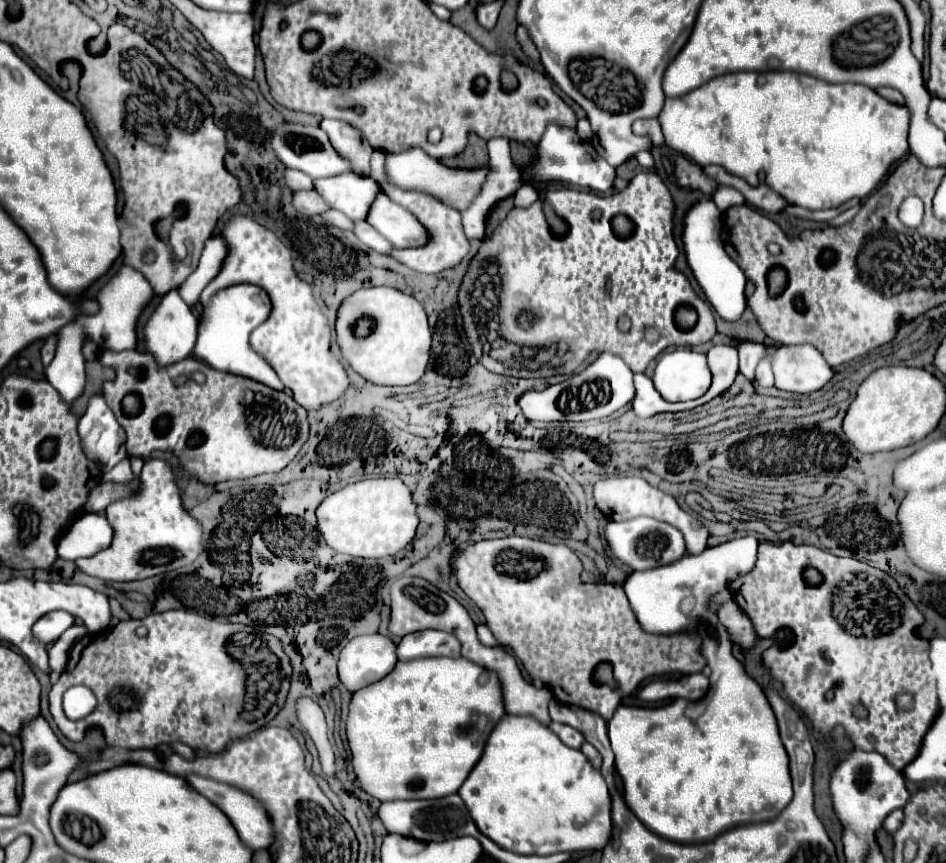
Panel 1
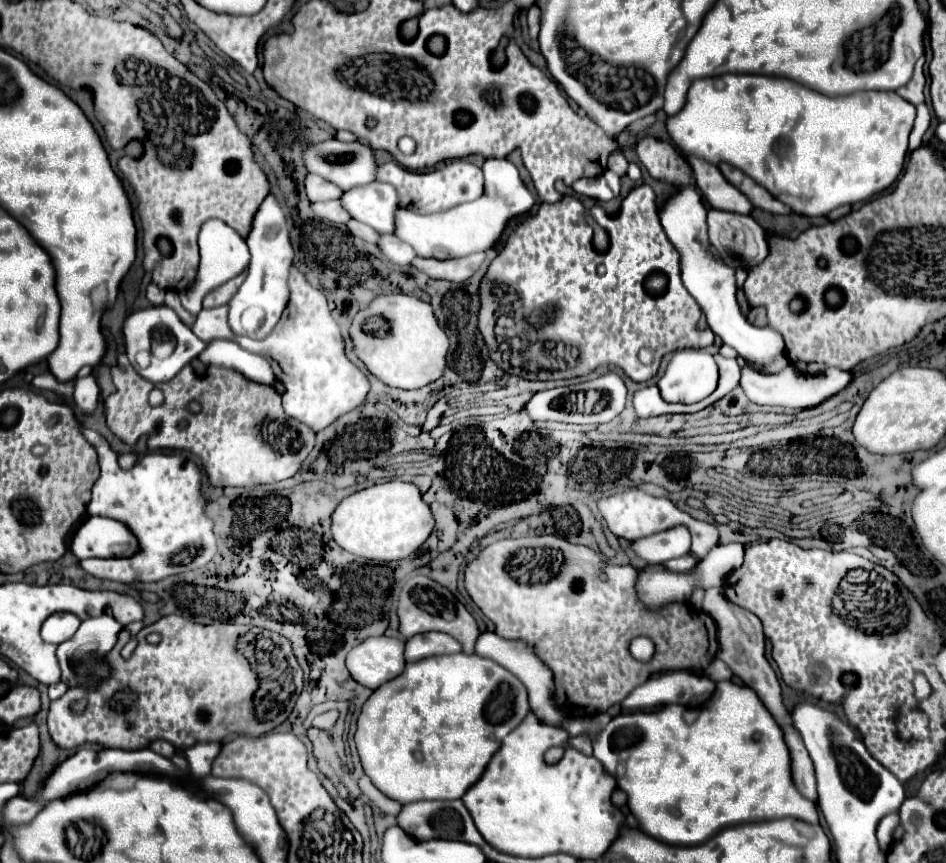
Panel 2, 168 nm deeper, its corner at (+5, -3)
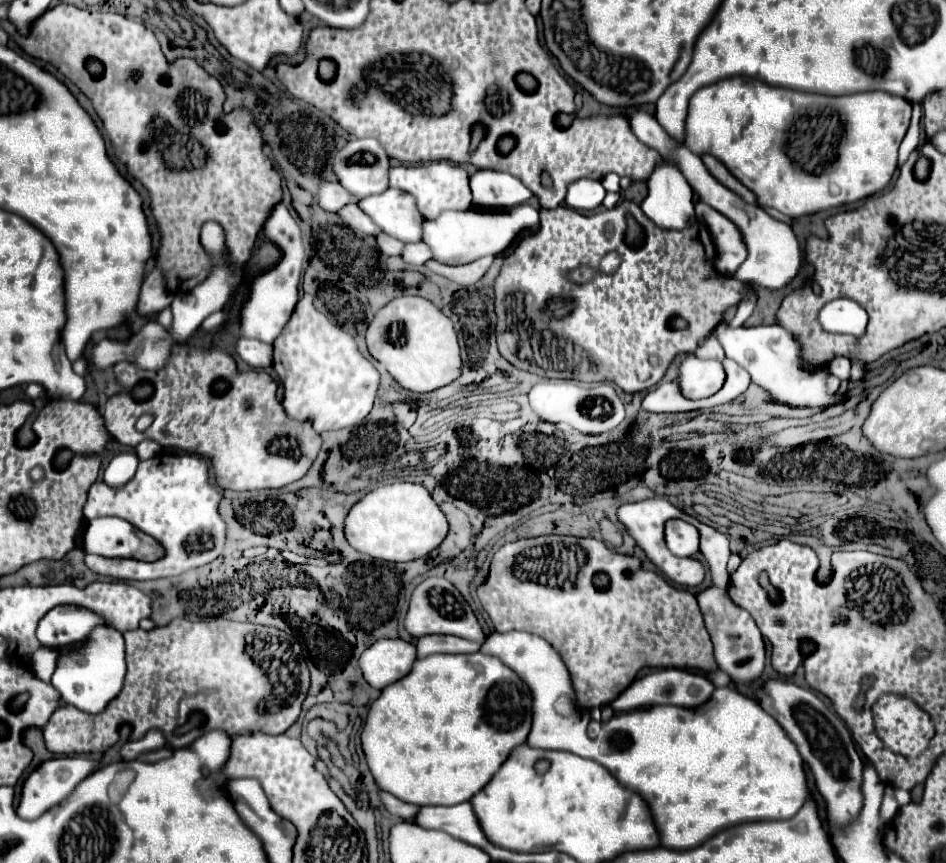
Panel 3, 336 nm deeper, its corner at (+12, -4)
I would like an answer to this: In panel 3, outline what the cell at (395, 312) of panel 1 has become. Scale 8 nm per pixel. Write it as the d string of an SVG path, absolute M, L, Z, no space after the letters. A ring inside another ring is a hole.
M403 296L391 300L367 330L367 346L383 368L399 386L411 392L431 392L443 388L461 376L463 360L459 338L451 318L447 318L433 302L419 296ZM391 326L397 326L397 342L391 340Z

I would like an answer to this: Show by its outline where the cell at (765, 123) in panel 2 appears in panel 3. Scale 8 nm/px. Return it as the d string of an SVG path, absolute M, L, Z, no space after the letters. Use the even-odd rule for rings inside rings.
M725 78L721 82L703 86L701 90L697 90L697 94L693 94L691 102L689 102L689 116L687 116L687 138L685 138L685 146L689 150L693 150L693 154L701 154L701 152L709 152L715 158L721 158L721 162L725 162L727 170L743 184L747 186L755 196L757 202L763 206L771 206L777 208L779 212L791 216L791 218L799 218L805 214L815 214L819 210L827 210L833 206L841 206L841 204L851 204L857 200L863 200L871 194L881 192L883 188L889 186L895 168L897 168L897 150L899 144L903 140L907 129L910 125L912 115L912 104L905 102L897 96L891 96L887 92L859 92L859 94L847 94L847 96L825 96L825 94L809 94L809 92L797 92L797 90L789 90L789 88L775 88L775 86L765 86L763 82L757 82L753 78Z

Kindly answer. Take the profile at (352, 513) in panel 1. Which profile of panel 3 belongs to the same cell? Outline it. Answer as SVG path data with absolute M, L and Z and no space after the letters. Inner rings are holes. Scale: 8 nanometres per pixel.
M409 482L379 486L361 498L345 520L345 536L355 550L389 562L409 562L421 558L421 554L433 552L447 536L447 530L449 522L427 488Z

